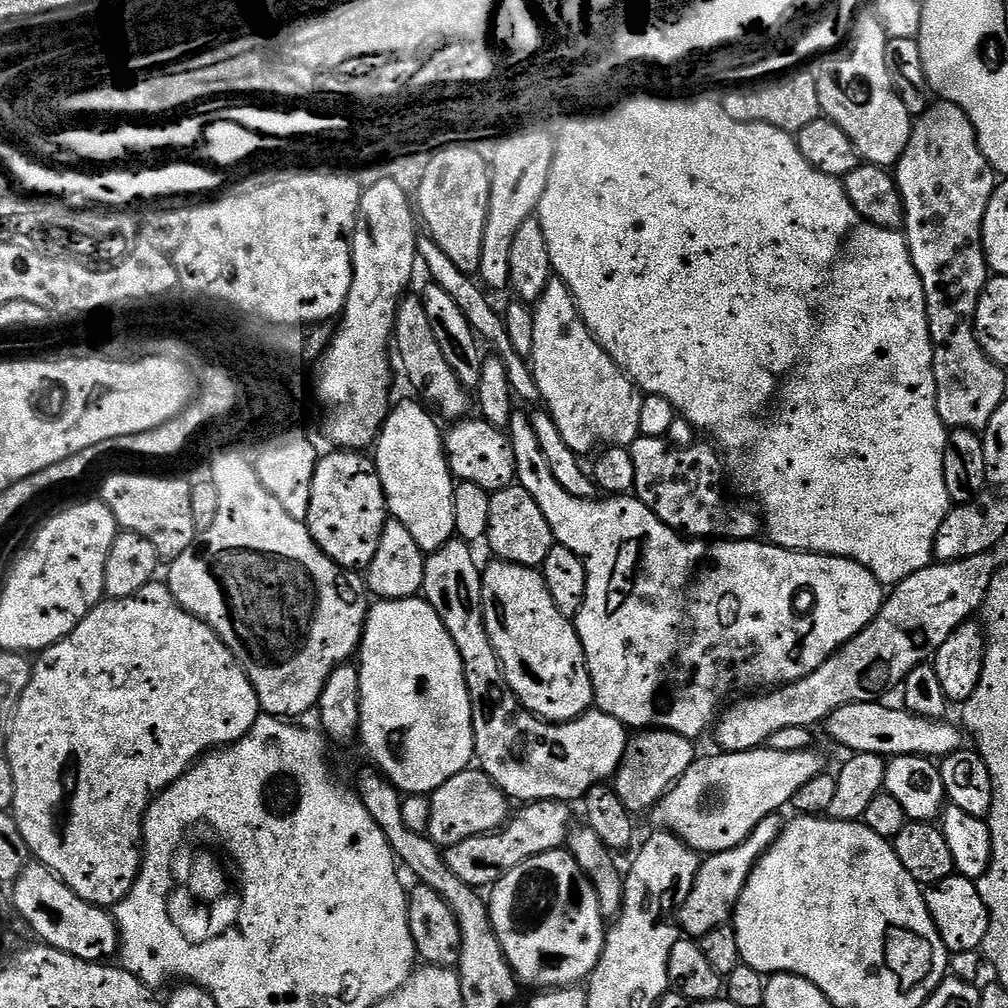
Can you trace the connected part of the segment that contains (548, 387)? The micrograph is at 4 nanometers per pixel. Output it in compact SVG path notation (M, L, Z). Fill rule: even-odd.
M559 278L549 280L546 290L542 290L540 299L535 301L533 316L534 344L530 357L532 376L540 391L543 407L554 418L554 426L558 426L558 434L570 450L577 454L595 453L601 446L628 448L640 435L638 430L638 414L642 411L644 396L636 383L627 376L602 350L602 346L590 334L586 322L580 316L578 306L566 286Z

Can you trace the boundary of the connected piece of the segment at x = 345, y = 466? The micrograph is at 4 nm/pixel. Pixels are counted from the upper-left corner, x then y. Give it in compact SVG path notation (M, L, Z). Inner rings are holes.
M332 450L332 453L330 453L329 456L321 455L319 459L317 459L316 469L314 470L314 486L310 490L310 510L308 511L308 518L306 521L310 534L314 538L316 545L320 547L335 564L353 570L367 569L369 562L371 562L374 558L374 554L378 551L378 538L382 538L382 526L390 519L388 503L384 497L380 475L376 472L375 463L373 463L369 457L367 460L364 456L367 455L360 450Z

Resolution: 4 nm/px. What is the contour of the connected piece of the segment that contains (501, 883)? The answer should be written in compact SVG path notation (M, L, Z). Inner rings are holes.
M567 850L538 854L514 866L491 885L486 899L494 934L525 989L576 986L598 966L606 921L598 910L594 886Z

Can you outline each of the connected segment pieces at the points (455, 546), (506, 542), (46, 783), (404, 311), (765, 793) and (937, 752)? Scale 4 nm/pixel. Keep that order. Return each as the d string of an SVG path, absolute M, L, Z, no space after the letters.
M453 538L446 542L446 546L427 553L424 562L422 596L430 606L434 606L434 610L438 610L438 618L442 618L442 626L446 626L450 638L454 638L454 646L458 646L458 654L464 663L464 677L466 686L470 690L472 703L475 759L478 764L480 760L479 767L504 791L509 801L583 801L584 795L589 790L615 777L620 769L622 758L626 754L626 746L630 739L629 729L622 722L618 722L618 718L599 710L589 710L578 718L567 720L565 724L557 724L541 720L539 716L533 716L520 703L512 687L506 682L504 671L500 669L500 659L490 642L490 634L486 634L482 610L482 582L480 581L482 568L479 563L476 565L476 560L468 548L471 547L465 541Z
M519 486L503 488L500 492L491 493L490 522L486 544L492 547L492 556L527 568L539 569L546 562L546 554L550 554L554 537L550 530L550 522L546 522L546 514L538 510L538 502L526 494Z
M153 582L142 586L142 590L138 590L138 594L130 598L105 599L91 608L86 618L82 618L82 622L78 622L78 626L73 632L66 634L66 638L51 644L35 657L32 677L24 693L20 695L20 701L16 703L16 711L8 729L6 758L14 774L14 802L10 811L18 822L18 830L22 830L22 838L26 838L29 853L39 863L45 864L58 879L66 882L66 886L70 886L70 890L74 890L78 898L97 904L105 910L115 909L116 904L122 902L126 894L130 894L140 873L144 815L156 795L182 778L182 774L200 757L241 740L261 715L258 694L234 654L230 654L226 642L218 638L210 625L191 616L184 607L177 604L167 583Z
M405 295L396 311L396 327L394 329L394 348L401 352L406 362L406 374L414 386L422 390L422 400L425 405L441 421L459 422L469 415L469 389L458 382L458 374L450 370L450 362L442 358L442 350L434 339L434 330L430 330L430 318L426 318L426 306L419 295Z
M761 746L749 752L721 751L719 755L701 755L650 812L661 829L672 832L683 844L701 854L738 846L762 818L787 809L794 794L825 771L824 760L816 750L783 752Z
M854 702L846 706L838 706L823 721L822 728L828 731L828 736L836 744L841 744L852 754L865 752L875 756L891 758L894 756L927 756L943 758L951 752L959 752L961 729L948 724L947 719L931 720L904 711L903 707L887 708L884 702Z

